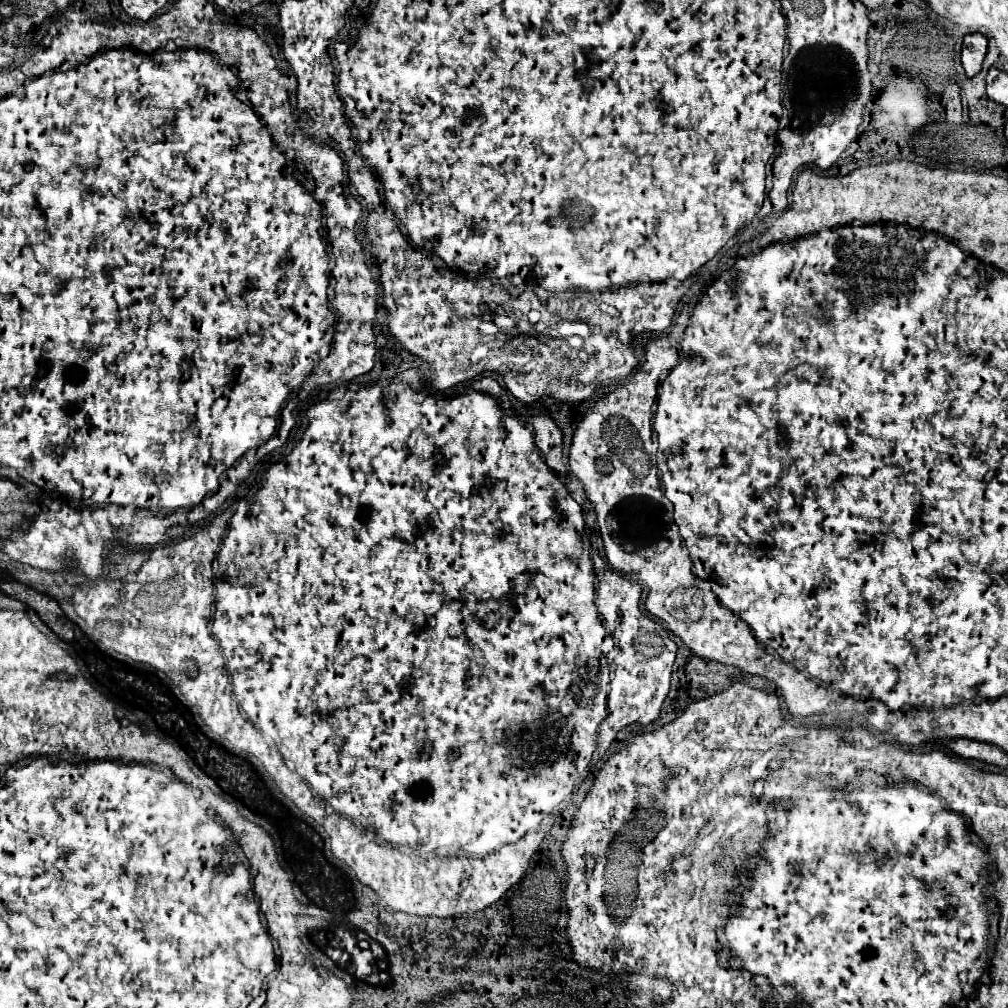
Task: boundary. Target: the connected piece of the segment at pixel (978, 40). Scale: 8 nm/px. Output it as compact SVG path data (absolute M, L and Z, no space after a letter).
M973 34L973 36L975 36L975 44L971 44L973 40L967 40L969 44L963 46L963 56L961 56L961 62L963 62L967 76L979 74L981 64L987 54L987 36L983 36L983 34Z

